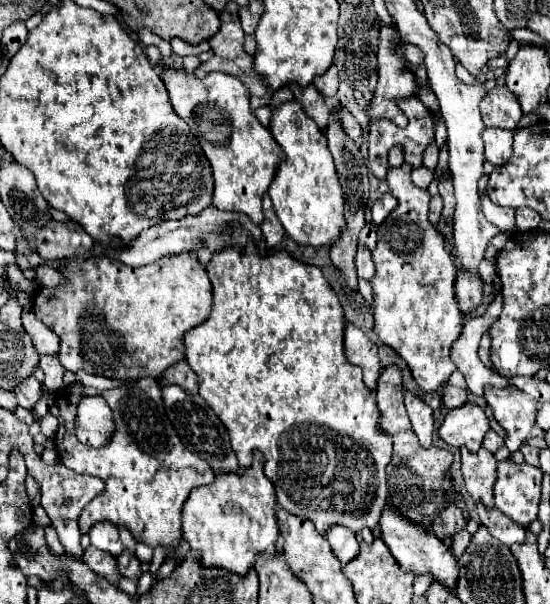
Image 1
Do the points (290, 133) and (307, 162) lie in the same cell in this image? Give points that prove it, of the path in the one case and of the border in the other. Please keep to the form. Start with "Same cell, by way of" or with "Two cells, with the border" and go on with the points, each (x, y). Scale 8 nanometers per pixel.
Same cell, by way of (290, 148), (308, 157)

